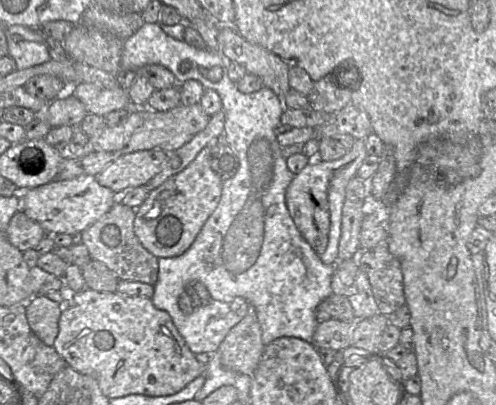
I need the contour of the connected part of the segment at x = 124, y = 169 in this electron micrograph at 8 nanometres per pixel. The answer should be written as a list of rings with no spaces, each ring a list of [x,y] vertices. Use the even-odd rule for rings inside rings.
[[[155,149],[125,154],[96,175],[96,180],[120,196],[127,190],[147,185],[167,158],[168,153]]]

